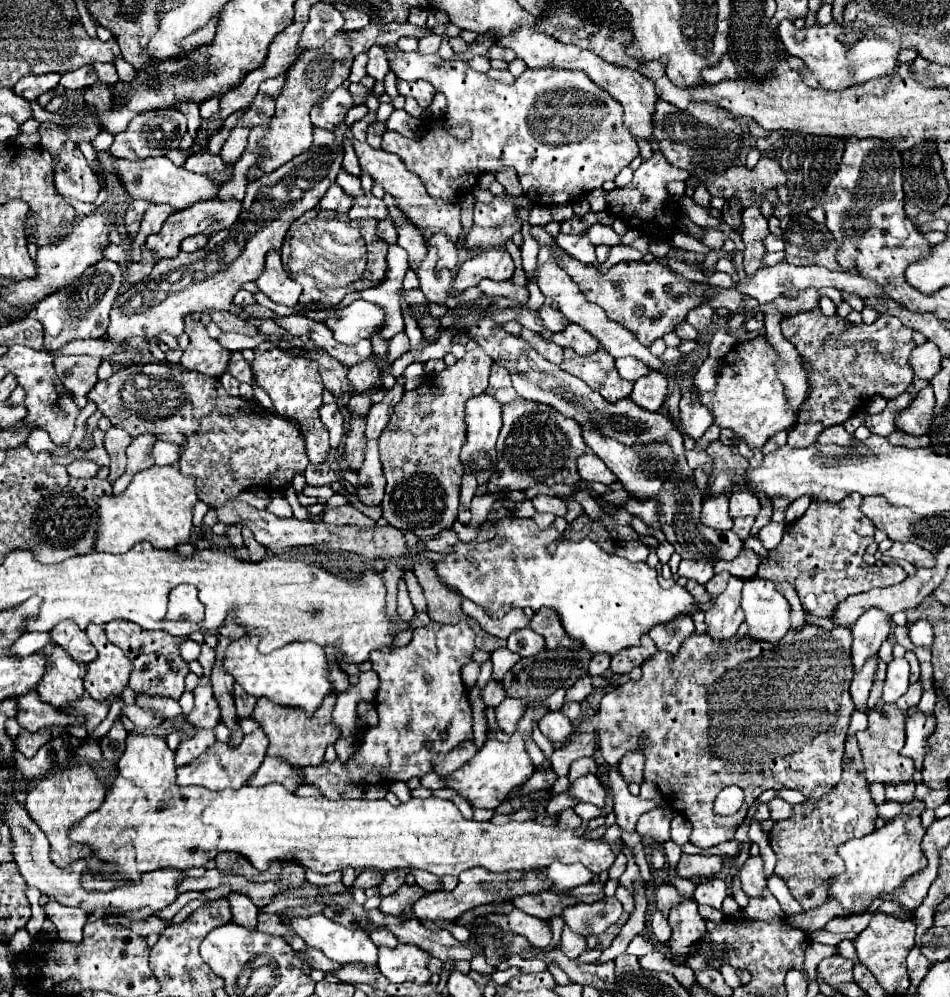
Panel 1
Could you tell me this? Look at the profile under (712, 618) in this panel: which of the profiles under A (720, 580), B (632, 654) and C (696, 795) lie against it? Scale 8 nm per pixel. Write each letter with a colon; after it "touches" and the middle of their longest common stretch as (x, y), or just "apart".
A: touches (723, 589)
B: apart
C: touches (718, 640)

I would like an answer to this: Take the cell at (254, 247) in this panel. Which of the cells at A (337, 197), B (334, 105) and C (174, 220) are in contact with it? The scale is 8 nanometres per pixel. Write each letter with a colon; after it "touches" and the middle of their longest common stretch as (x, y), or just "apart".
A: touches (324, 194)
B: touches (322, 128)
C: touches (232, 224)

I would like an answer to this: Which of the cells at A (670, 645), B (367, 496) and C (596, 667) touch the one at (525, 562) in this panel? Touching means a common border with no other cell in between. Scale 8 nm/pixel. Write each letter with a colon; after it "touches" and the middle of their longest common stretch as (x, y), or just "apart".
A: touches (667, 622)
B: apart
C: touches (605, 652)

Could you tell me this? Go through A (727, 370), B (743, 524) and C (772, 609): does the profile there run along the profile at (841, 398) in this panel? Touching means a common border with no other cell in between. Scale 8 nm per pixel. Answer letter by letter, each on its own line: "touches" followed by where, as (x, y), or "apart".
A: touches (797, 420)
B: apart
C: apart

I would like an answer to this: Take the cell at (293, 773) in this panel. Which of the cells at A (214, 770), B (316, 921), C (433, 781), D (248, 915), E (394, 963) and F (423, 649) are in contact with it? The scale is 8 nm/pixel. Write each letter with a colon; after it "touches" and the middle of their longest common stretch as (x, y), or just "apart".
A: touches (257, 769)
B: apart
C: apart
D: apart
E: apart
F: touches (301, 775)

